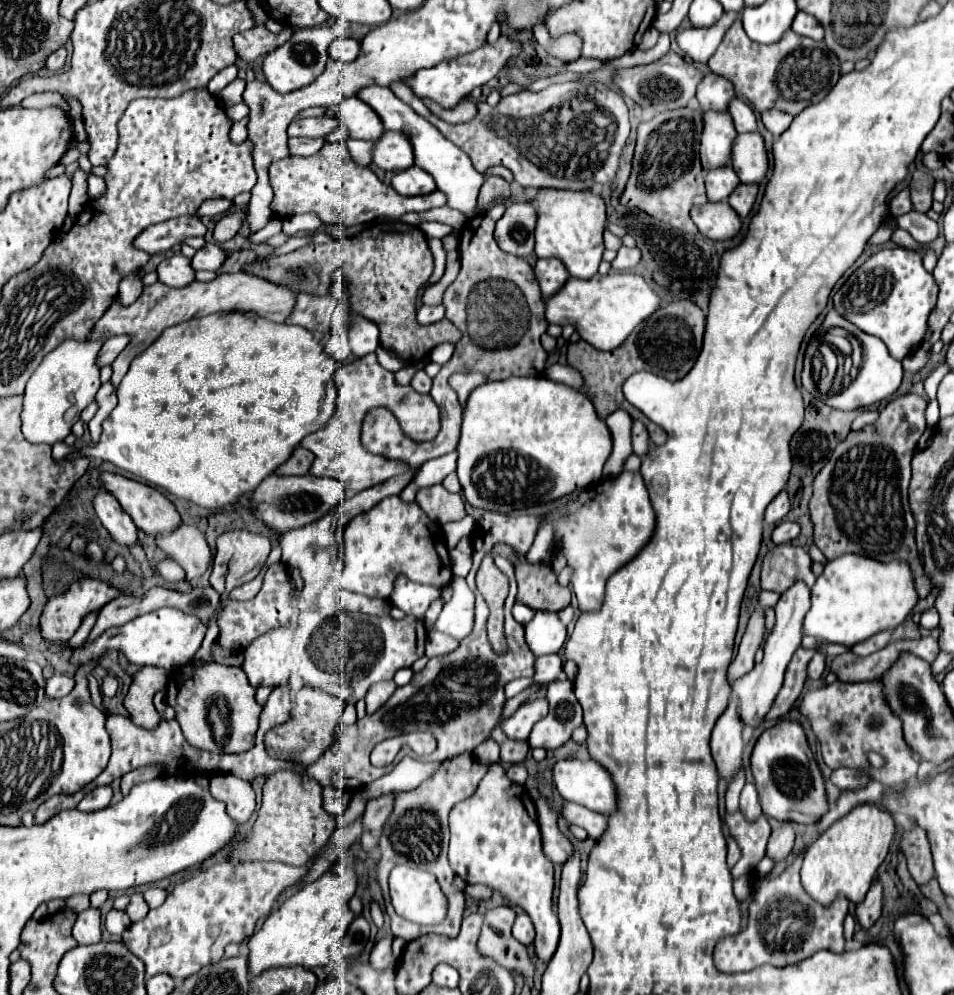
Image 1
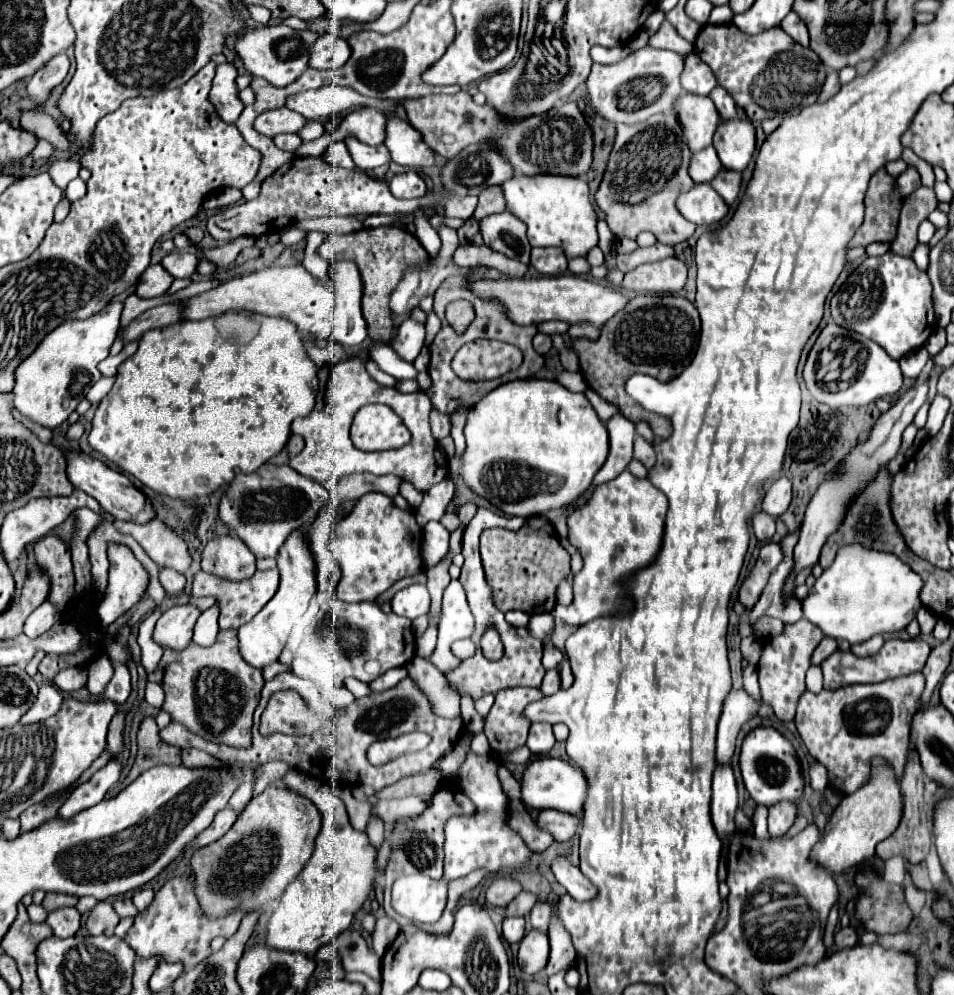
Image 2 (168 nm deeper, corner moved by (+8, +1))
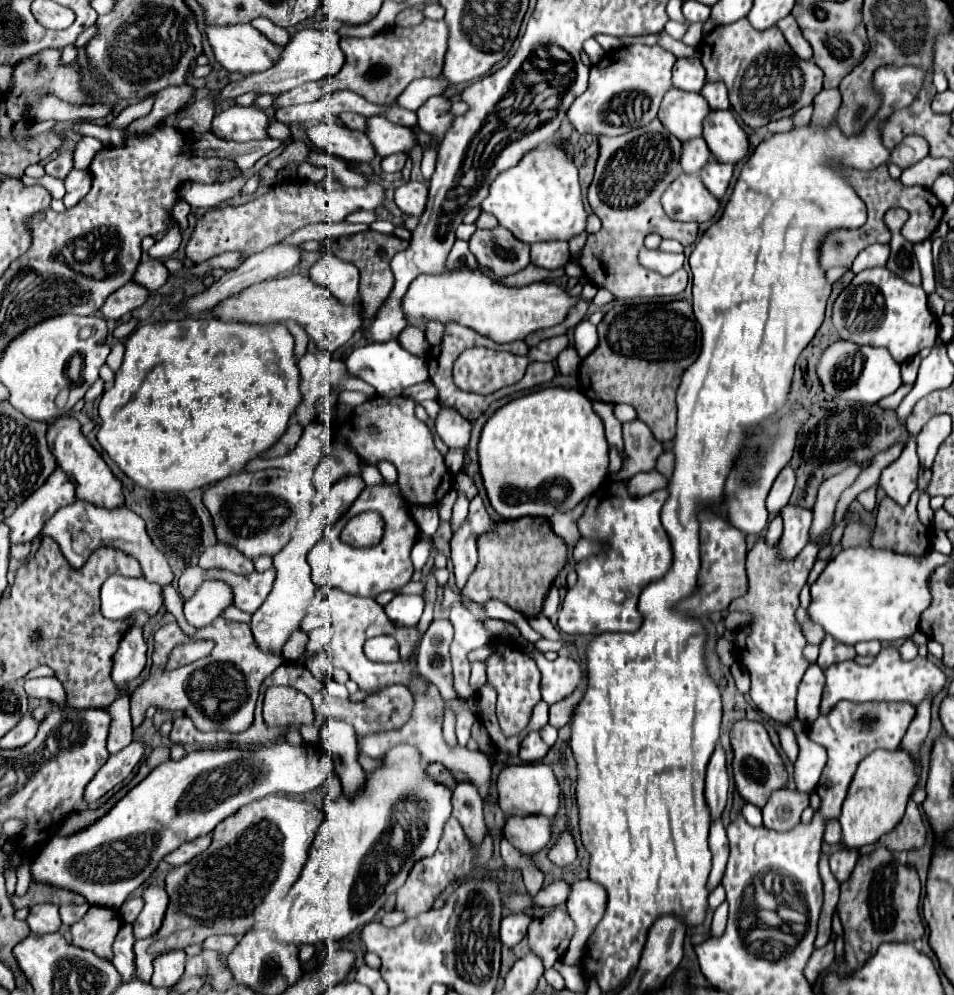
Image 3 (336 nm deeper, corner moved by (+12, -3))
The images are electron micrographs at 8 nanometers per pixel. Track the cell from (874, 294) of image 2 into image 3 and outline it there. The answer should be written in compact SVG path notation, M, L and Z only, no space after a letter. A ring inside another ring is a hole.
M886 266L862 270L852 278L834 302L832 322L840 338L856 344L888 348L898 364L910 360L922 348L932 346L938 336L938 320L928 308L928 294L922 286L900 280L900 276L894 276Z

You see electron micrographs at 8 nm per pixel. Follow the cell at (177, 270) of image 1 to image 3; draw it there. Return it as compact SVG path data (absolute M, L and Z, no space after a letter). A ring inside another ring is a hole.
M128 282L120 290L116 290L112 296L108 296L108 300L100 308L100 312L104 314L104 318L118 320L120 316L140 308L148 300L148 296L150 296L148 288L140 288L140 284Z

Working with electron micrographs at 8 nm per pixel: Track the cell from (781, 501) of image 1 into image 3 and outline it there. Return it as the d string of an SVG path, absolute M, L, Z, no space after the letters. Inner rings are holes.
M786 466L778 474L778 478L776 478L776 482L774 482L774 486L772 486L770 494L768 494L768 500L766 500L766 506L768 506L770 516L778 516L780 510L788 504L788 500L792 496L794 480L796 480L796 476L794 476L794 470L790 466Z

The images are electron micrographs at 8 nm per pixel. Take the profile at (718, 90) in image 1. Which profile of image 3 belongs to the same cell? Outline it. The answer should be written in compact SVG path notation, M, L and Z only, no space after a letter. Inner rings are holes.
M696 56L678 58L672 70L672 82L676 88L686 92L700 92L706 82L706 72Z

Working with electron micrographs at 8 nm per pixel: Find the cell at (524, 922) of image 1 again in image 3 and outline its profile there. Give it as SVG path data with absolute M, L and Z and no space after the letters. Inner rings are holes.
M526 912L504 916L502 918L502 926L500 926L500 940L502 940L502 944L506 944L510 948L516 946L524 938L530 920L532 920L532 916L526 914Z

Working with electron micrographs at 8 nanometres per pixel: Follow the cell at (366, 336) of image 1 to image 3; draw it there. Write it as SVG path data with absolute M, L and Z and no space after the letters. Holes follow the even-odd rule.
M324 254L312 268L310 268L310 278L328 288L344 306L358 304L360 294L358 294L358 268L352 262L344 262L336 258L334 254Z

